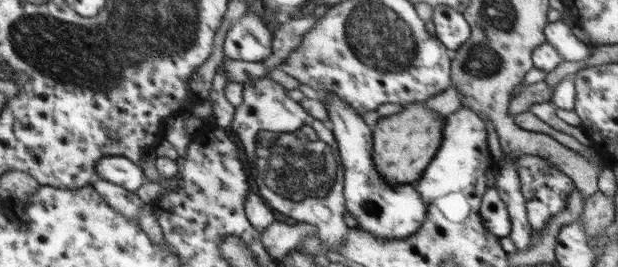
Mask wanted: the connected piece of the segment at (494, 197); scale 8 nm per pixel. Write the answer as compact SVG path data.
M494 186L486 189L479 214L482 216L486 229L490 230L496 237L500 239L509 237L509 233L512 231L510 214L506 202L501 200L499 192Z

